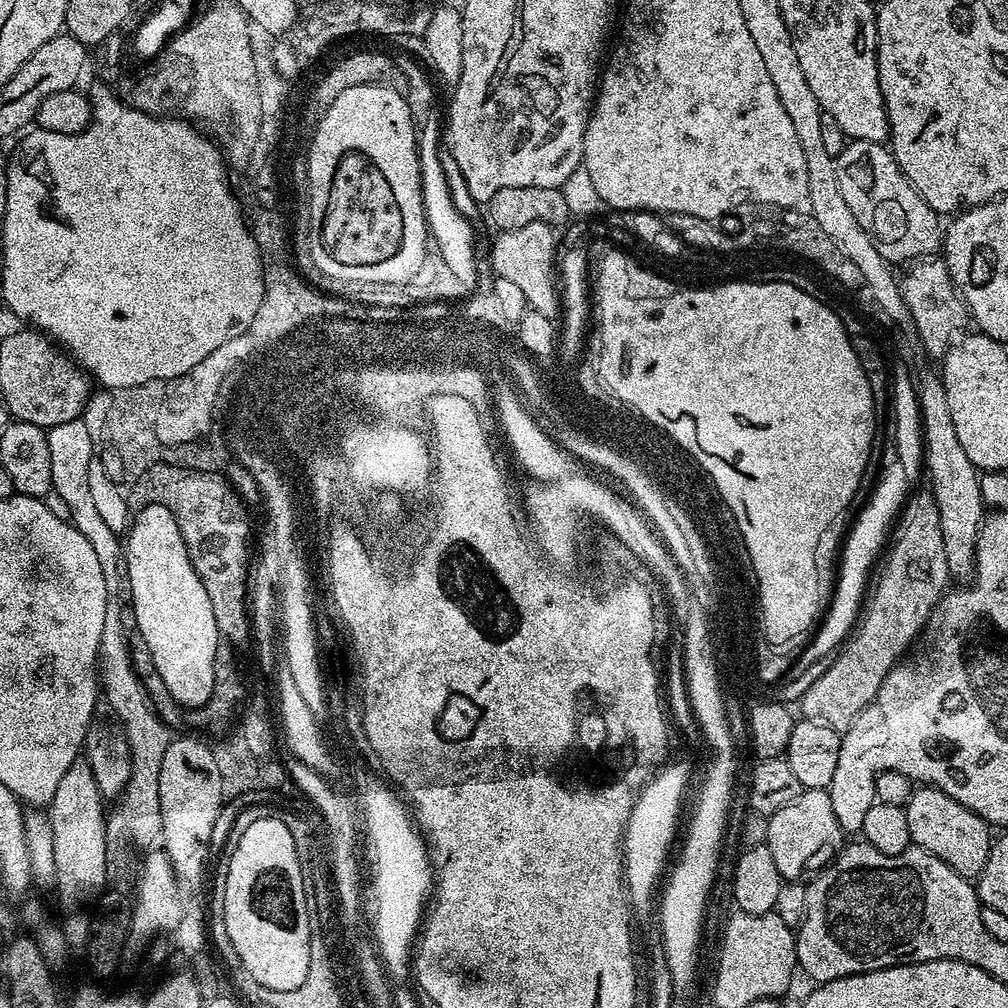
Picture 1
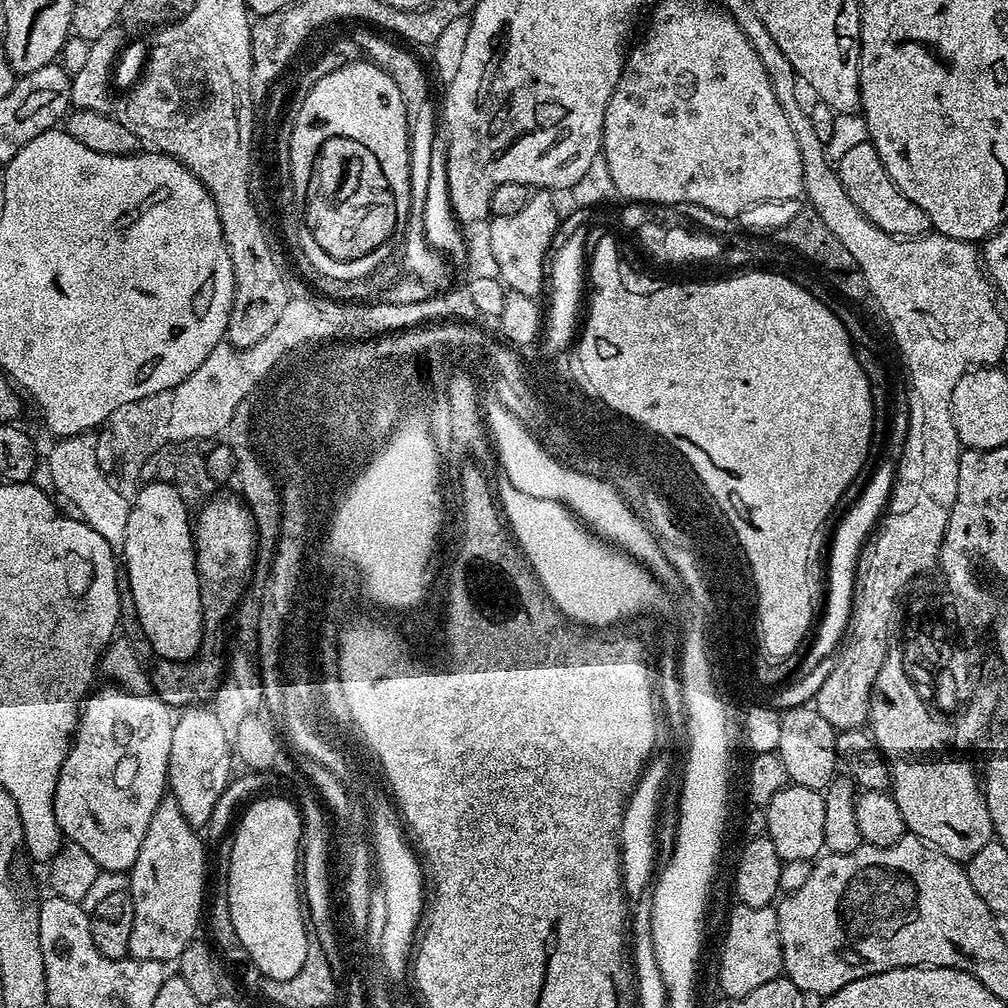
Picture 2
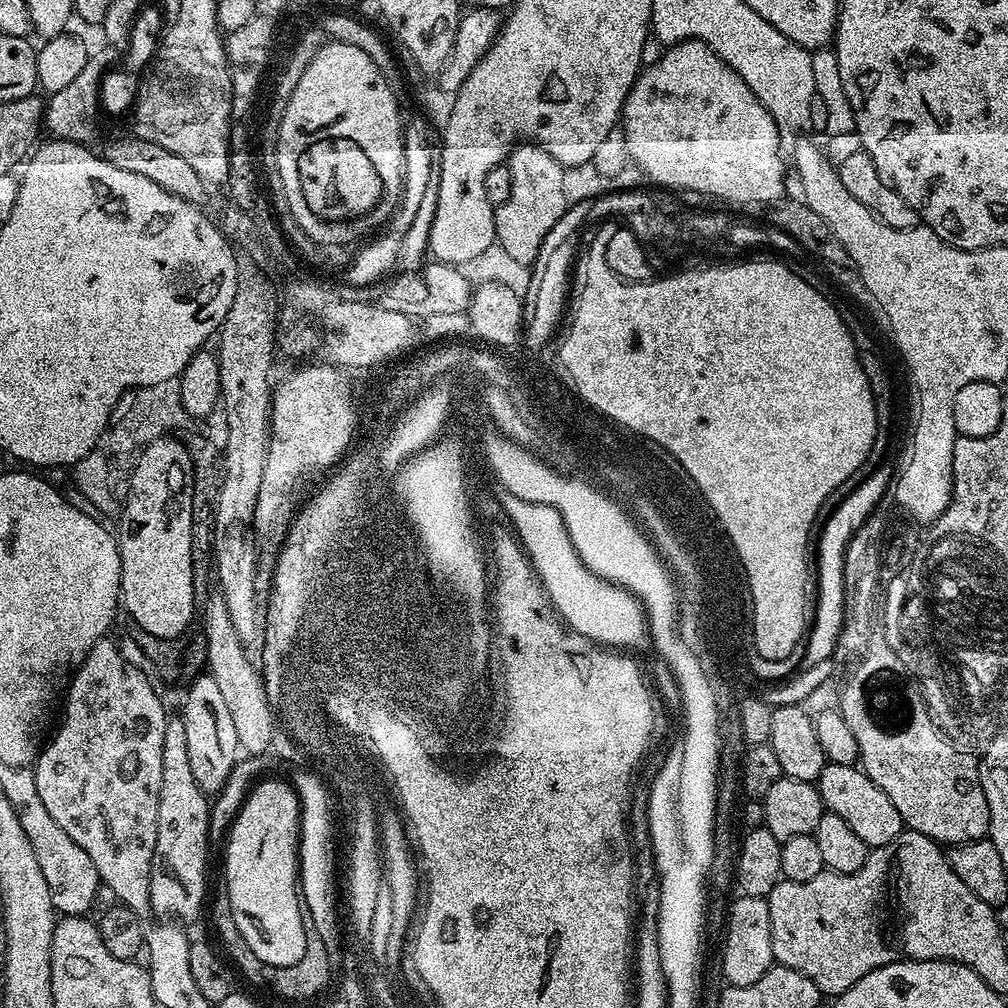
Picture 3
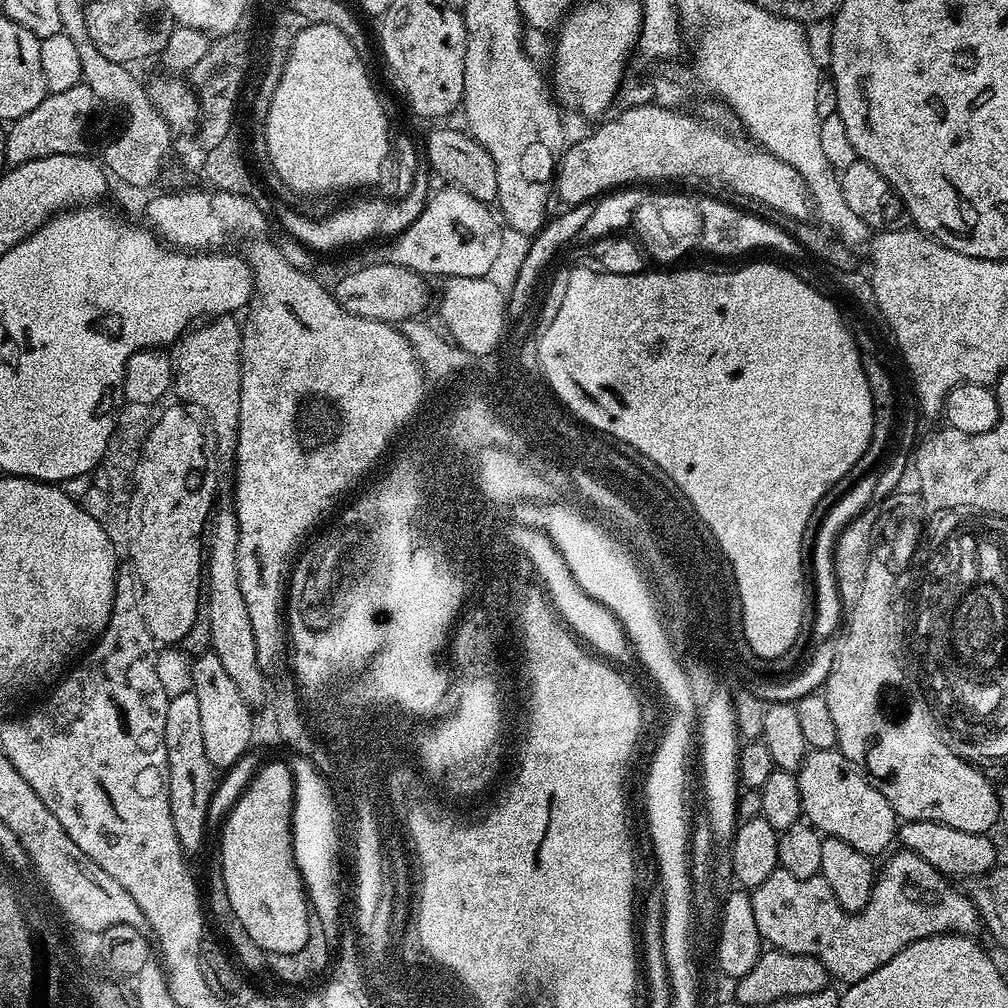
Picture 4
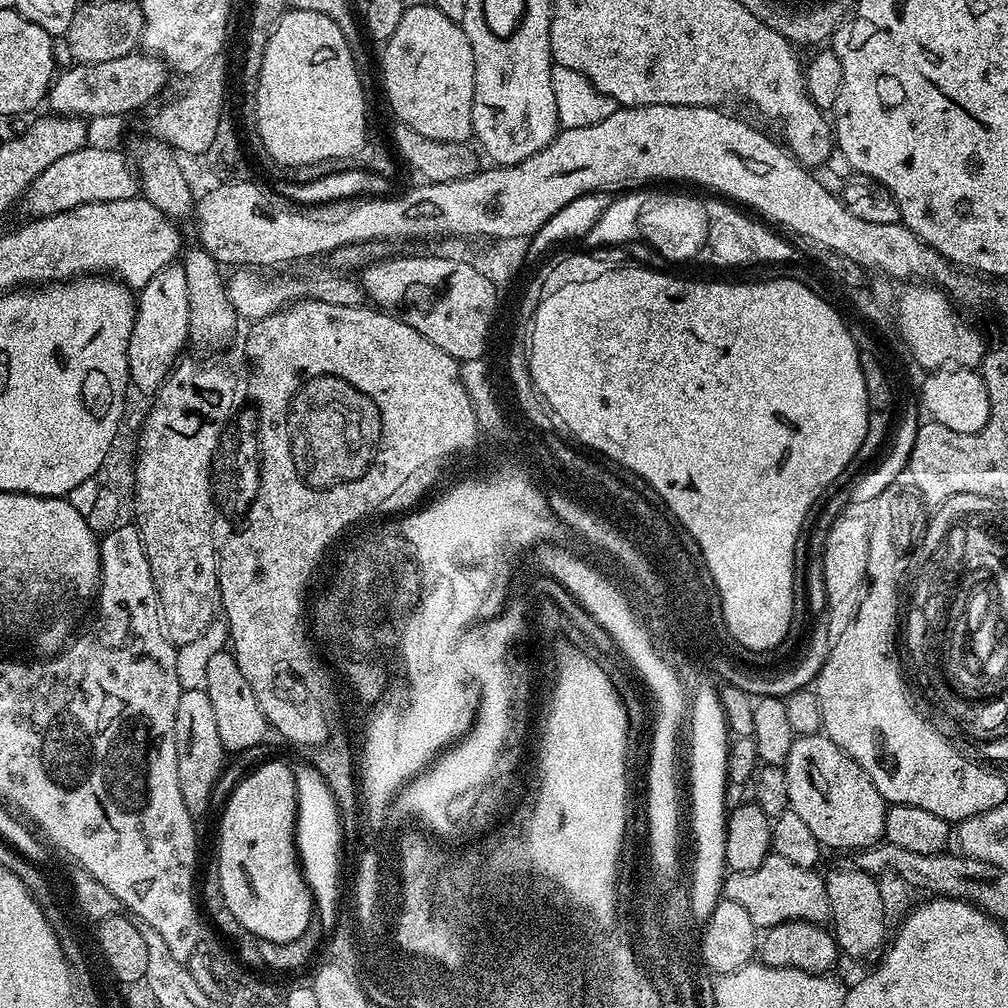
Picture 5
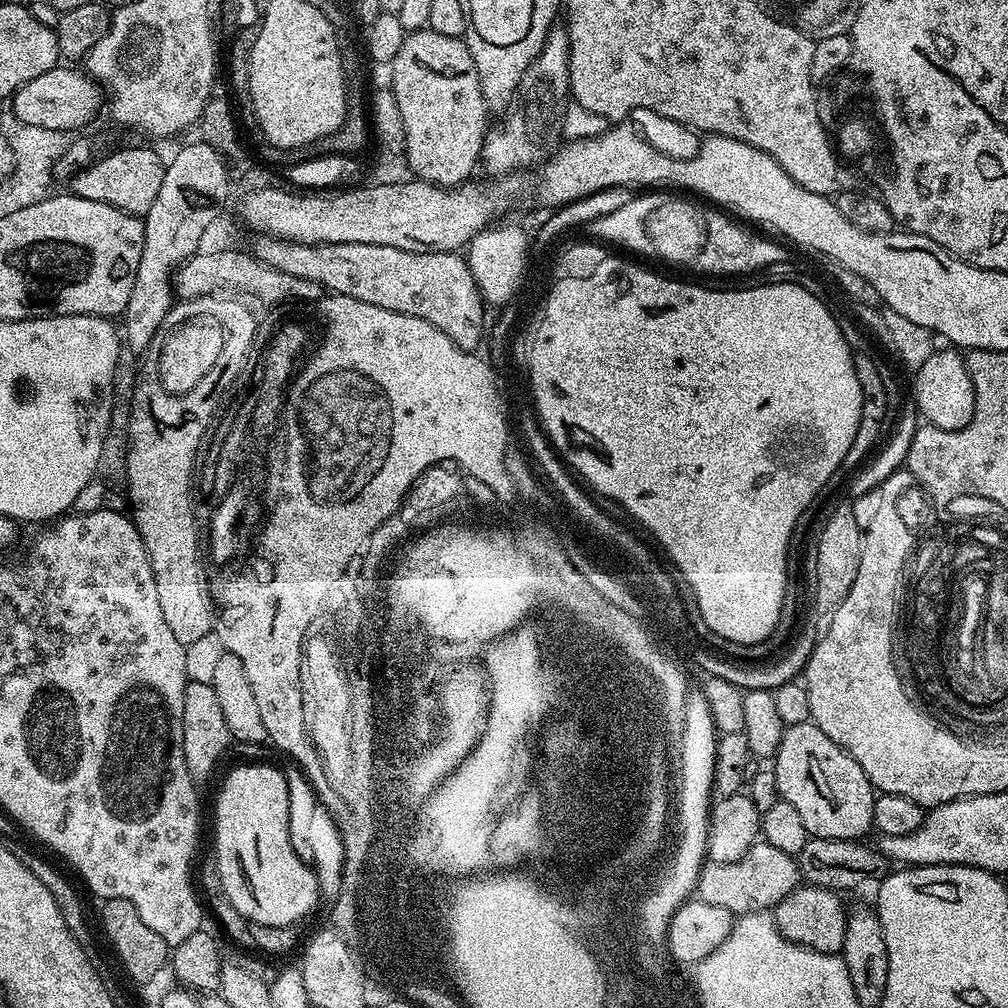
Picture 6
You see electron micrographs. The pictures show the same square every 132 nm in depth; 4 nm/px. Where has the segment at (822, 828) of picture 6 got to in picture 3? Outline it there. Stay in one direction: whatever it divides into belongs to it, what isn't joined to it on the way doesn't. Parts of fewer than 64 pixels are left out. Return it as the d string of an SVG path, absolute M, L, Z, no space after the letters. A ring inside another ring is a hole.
M825 763L818 787L825 809L838 814L838 818L842 818L842 822L846 822L846 826L850 826L850 830L854 830L854 834L862 838L869 849L886 846L905 831L904 820L898 810L894 810L894 802L890 802L890 798L886 798L886 794L882 794L882 790L878 790L878 786L874 786L874 782L870 782L868 775L859 767Z

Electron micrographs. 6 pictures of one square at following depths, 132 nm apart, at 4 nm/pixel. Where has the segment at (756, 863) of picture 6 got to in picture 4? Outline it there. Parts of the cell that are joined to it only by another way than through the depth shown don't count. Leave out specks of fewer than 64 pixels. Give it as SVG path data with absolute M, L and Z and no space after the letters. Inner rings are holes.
M907 850L893 851L888 858L884 869L876 872L870 902L860 912L844 912L834 898L834 890L830 890L823 876L803 880L794 878L794 874L777 866L770 874L770 878L766 878L766 882L762 882L750 892L754 922L758 922L761 941L790 954L817 956L822 966L826 966L829 977L836 979L837 976L838 979L844 980L845 985L850 985L866 978L866 974L874 974L878 966L890 962L894 954L922 938L949 934L975 937L976 931L978 933L981 931L980 915L970 902L970 898L965 896L955 883L950 882L949 877L934 870L930 862L918 858L918 854Z

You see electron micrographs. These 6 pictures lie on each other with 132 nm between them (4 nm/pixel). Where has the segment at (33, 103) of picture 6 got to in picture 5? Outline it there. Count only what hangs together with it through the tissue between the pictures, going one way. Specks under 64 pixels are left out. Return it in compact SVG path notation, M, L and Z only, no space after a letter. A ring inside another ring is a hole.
M133 54L114 58L114 62L97 64L73 63L52 81L46 104L57 116L91 118L98 115L120 115L139 113L155 95L158 95L170 80L170 72L161 61L151 54Z

